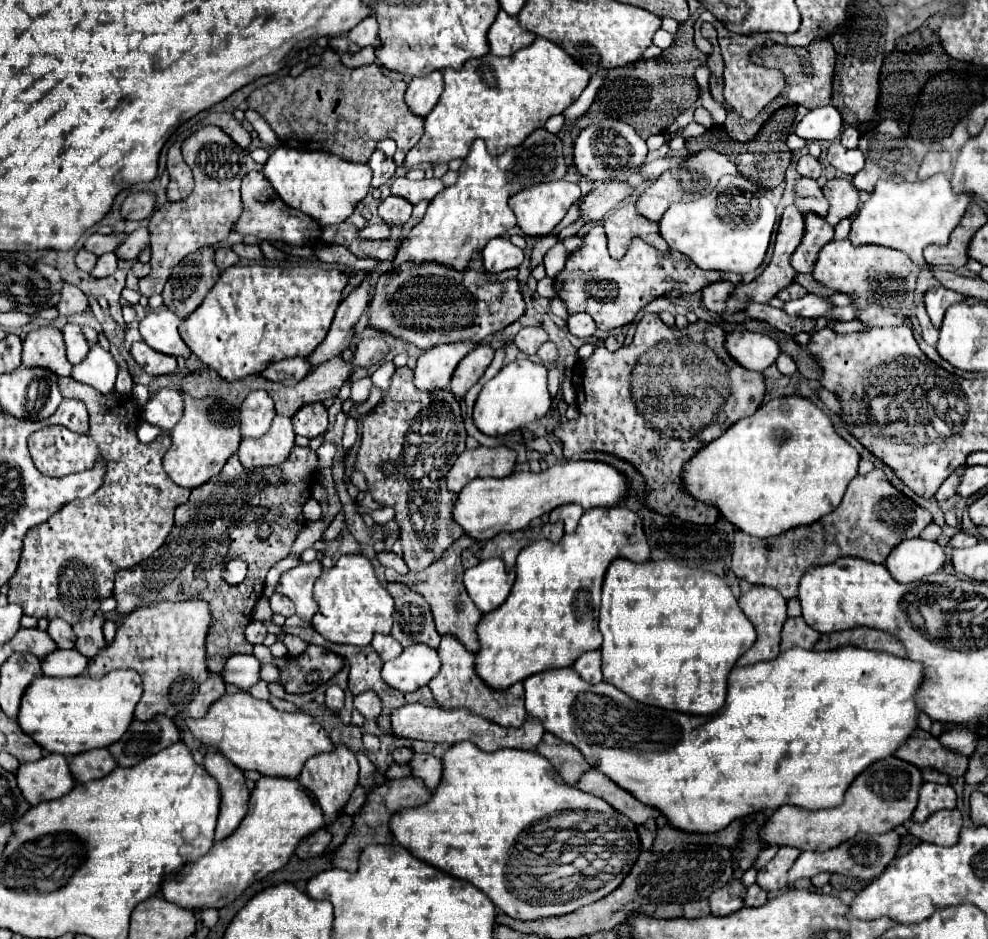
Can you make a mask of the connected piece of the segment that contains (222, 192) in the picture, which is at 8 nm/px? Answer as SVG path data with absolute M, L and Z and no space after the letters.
M207 125L199 131L195 131L189 139L183 143L183 159L193 171L195 189L193 193L183 201L167 201L163 207L159 207L151 221L151 273L143 279L139 279L139 293L145 297L151 297L155 293L163 291L163 285L167 283L173 267L187 257L189 253L195 253L197 249L205 245L217 245L219 241L227 239L231 233L235 221L239 219L243 205L239 195L241 179L245 177L245 151L221 129Z

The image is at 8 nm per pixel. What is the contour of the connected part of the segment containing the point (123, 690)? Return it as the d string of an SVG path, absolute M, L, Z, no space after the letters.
M119 669L111 671L109 675L103 675L101 679L93 679L89 675L79 675L79 677L37 677L33 683L25 689L23 699L21 699L21 709L19 709L19 727L43 749L49 753L61 753L65 757L99 749L99 747L109 747L111 743L119 741L127 727L133 721L133 711L137 701L141 699L141 677L137 671L131 669Z

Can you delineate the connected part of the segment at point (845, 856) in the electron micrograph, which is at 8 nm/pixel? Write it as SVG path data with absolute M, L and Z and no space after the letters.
M887 831L881 835L869 835L869 833L859 833L853 839L841 843L839 847L827 849L827 851L803 851L797 861L793 863L793 867L789 869L789 879L787 879L787 887L793 887L793 883L797 879L803 877L813 877L821 871L827 873L839 873L839 875L849 875L849 877L861 877L861 879L875 879L877 875L881 875L885 871L885 867L891 863L891 859L895 857L899 847L899 835L895 831Z

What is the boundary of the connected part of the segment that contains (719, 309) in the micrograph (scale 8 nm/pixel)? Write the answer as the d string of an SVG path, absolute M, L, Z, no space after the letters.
M719 281L719 283L709 283L707 287L703 287L701 291L701 301L709 311L715 313L723 313L725 311L725 299L729 297L729 293L733 291L733 283L727 281Z

